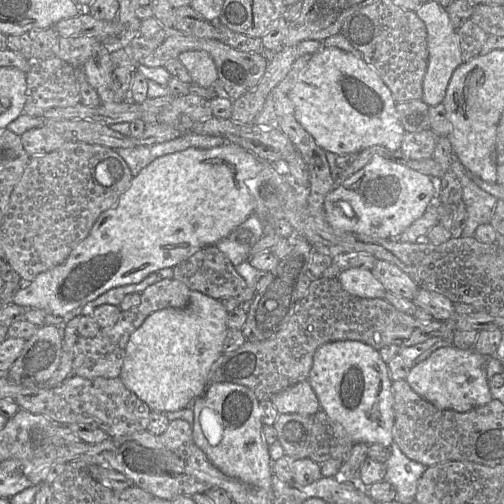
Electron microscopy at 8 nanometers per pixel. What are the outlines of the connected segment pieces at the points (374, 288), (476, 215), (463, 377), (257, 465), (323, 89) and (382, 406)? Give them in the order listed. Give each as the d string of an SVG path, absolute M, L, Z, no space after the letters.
M349 268L343 270L337 279L349 294L361 298L385 298L386 290L372 271Z
M453 150L449 170L456 175L461 183L463 189L462 203L465 205L467 211L466 226L460 237L471 237L478 226L490 223L492 211L498 199L482 190L467 176L466 168L455 156Z
M455 346L443 347L433 352L426 360L413 366L406 381L410 387L423 399L441 410L454 410L465 413L477 407L488 404L493 398L490 392L486 373L486 362L491 356L486 356L471 349L460 349Z
M212 383L191 404L194 420L193 440L209 461L224 474L245 484L268 488L273 476L273 461L262 429L260 401L247 387L233 383Z
M324 47L311 56L288 93L298 123L325 151L338 156L380 145L399 150L404 130L391 90L361 56L337 47Z
M360 341L326 343L316 350L307 381L319 400L321 410L342 425L353 443L391 447L394 425L392 379L378 350Z

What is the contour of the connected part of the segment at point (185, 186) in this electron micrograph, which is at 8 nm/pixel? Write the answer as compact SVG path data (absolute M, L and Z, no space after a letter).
M225 143L208 149L188 148L186 150L165 155L155 159L143 168L138 175L132 178L129 188L121 195L114 206L100 214L93 224L89 234L71 251L66 261L58 266L38 274L31 282L23 282L15 292L12 303L20 306L44 310L48 315L70 320L71 315L78 308L95 300L110 289L141 282L145 277L163 268L173 268L178 263L190 257L199 249L215 245L221 239L228 237L232 231L239 227L255 208L255 201L262 185L262 170L266 161L261 161L252 152L238 144Z

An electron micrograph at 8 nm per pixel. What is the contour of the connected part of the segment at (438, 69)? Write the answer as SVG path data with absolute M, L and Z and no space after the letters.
M435 1L423 3L415 12L427 29L428 63L423 78L422 101L429 106L436 106L443 102L453 72L463 63L460 41L447 9L439 3Z

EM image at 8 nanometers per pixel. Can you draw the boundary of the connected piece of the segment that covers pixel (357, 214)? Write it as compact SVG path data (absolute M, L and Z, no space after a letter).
M374 154L362 169L343 181L336 181L336 187L325 198L323 209L325 219L335 229L397 239L426 212L435 197L432 177Z

